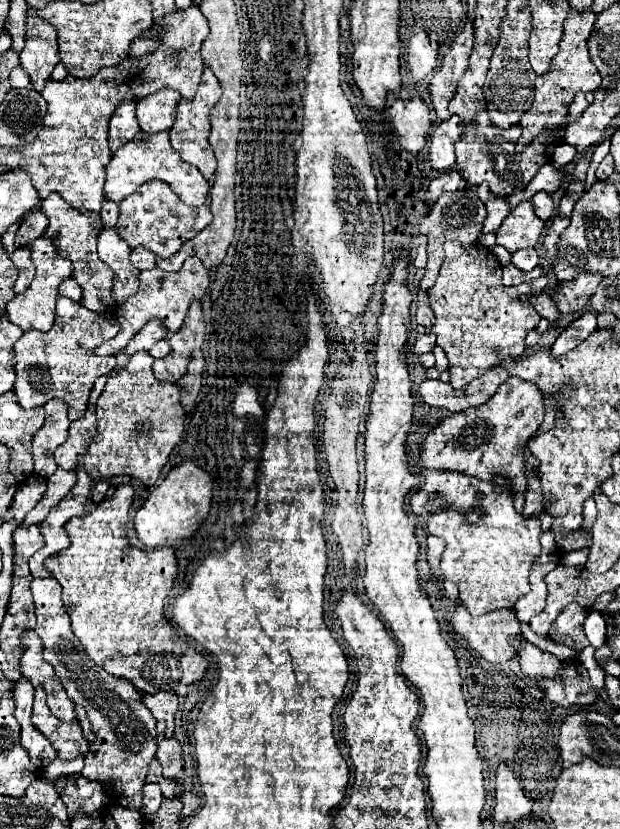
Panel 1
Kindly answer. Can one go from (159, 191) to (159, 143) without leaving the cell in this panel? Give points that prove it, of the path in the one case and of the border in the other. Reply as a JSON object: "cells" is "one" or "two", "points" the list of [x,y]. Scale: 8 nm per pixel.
{"cells":"two","points":[[119,203],[129,194],[133,194],[141,184],[154,179],[163,180],[163,182],[169,184],[173,192],[186,205],[202,206],[208,203]]}

